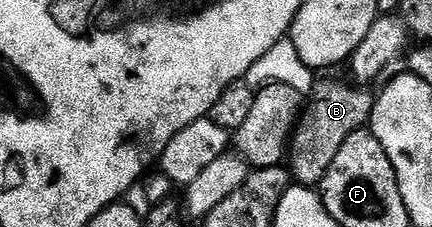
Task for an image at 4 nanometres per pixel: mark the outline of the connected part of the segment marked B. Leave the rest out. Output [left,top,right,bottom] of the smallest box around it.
[288,81,375,188]

